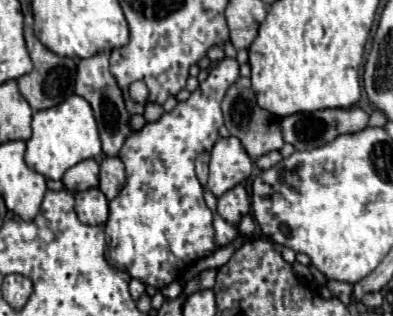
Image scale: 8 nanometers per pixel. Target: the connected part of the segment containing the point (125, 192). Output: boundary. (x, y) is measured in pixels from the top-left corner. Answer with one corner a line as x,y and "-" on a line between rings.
224,57
212,67
206,81
200,83
200,87
190,95
188,101
180,101
172,111
164,113
158,121
146,123
142,129
134,131
120,149
118,157
126,167
126,185
120,191
120,195
110,201
110,215
106,223
106,235
108,235
106,255
112,267
126,271
132,279
138,279
144,285
152,285
156,289
170,285
186,265
218,251
218,245
214,241
214,227
212,227
214,213
204,203
202,185
194,173
194,159
200,151
210,151
212,145
218,141
220,137
218,129
224,123
220,101
226,89
238,77
240,77
238,61

